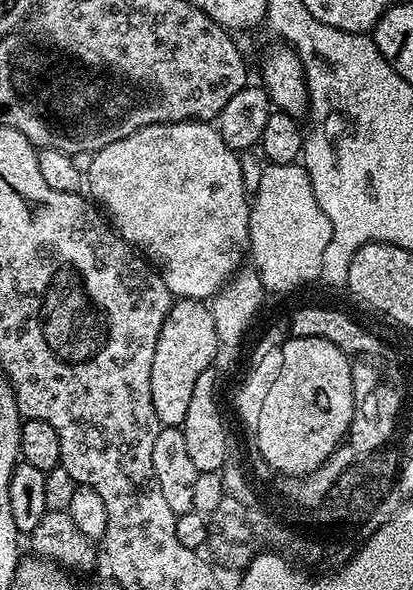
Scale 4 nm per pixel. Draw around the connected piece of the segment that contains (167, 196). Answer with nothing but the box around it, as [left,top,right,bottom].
[85,121,250,301]

